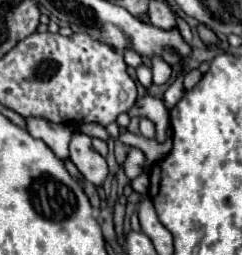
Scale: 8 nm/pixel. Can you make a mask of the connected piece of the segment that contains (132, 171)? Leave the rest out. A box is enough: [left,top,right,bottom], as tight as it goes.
[123,148,145,180]

